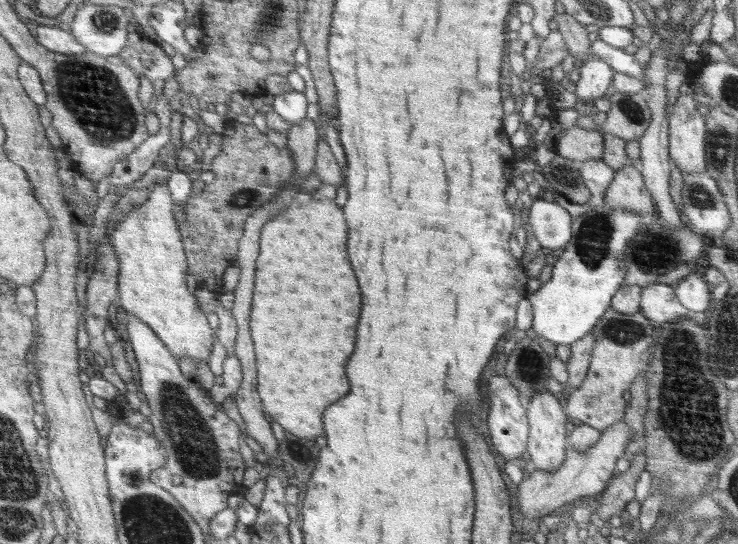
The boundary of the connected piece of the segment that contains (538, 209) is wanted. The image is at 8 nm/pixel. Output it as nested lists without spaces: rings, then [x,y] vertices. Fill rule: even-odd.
[[[534,199],[529,213],[529,223],[539,244],[552,251],[561,251],[570,242],[573,217],[557,202]]]

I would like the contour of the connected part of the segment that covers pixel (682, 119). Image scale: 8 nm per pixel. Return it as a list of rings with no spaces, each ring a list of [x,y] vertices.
[[[682,95],[676,99],[669,116],[669,158],[684,172],[706,172],[707,170],[707,127],[706,118],[698,113],[698,102],[691,95]]]

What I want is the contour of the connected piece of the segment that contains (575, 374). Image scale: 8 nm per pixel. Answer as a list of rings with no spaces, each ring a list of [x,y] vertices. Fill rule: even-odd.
[[[591,333],[579,338],[578,341],[570,345],[570,358],[565,364],[568,372],[567,385],[569,385],[572,390],[578,389],[580,385],[582,385],[584,378],[587,377],[594,346],[595,338]]]

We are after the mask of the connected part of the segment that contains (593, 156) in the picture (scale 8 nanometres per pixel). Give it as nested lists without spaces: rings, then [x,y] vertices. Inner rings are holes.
[[[578,125],[566,128],[555,144],[555,154],[581,163],[588,160],[600,160],[604,149],[601,132],[586,130]]]

